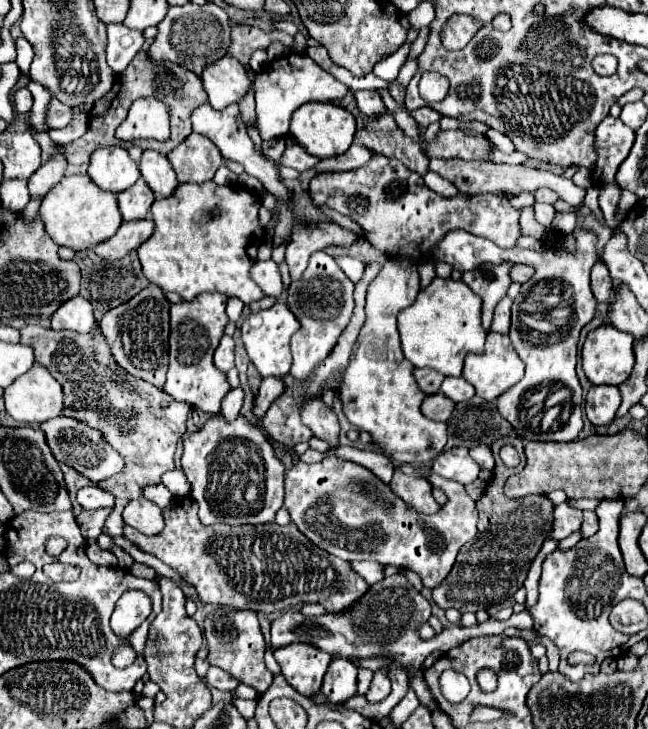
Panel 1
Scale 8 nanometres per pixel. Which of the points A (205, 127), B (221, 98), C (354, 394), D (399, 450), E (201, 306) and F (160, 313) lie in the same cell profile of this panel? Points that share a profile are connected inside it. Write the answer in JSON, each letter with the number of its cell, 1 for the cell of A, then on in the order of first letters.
{"A":1,"B":2,"C":3,"D":3,"E":4,"F":5}

